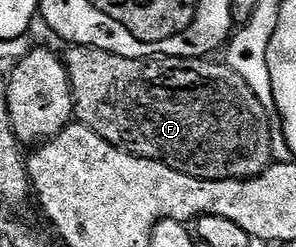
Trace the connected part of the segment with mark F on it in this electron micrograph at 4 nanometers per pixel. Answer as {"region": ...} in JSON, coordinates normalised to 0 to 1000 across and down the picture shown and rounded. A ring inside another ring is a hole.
{"region":[[[274,186],[220,202],[216,255],[250,368],[260,498],[338,543],[378,591],[693,729],[834,729],[882,704],[929,644],[926,551],[912,538],[919,470],[895,453],[838,336],[760,251],[720,259],[709,235],[639,243],[618,227],[449,243],[365,202]]]}

